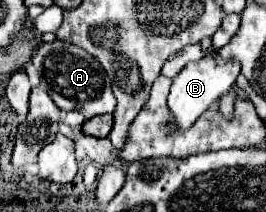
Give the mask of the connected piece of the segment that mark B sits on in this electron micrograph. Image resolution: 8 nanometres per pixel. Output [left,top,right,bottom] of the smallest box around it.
[167,53,241,129]

